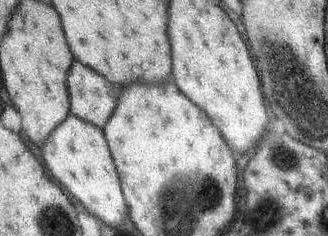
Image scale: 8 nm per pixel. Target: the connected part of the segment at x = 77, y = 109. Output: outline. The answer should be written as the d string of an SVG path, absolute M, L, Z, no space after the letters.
M81 62L73 64L73 72L69 72L68 89L73 100L73 114L99 128L111 118L121 92L119 86L113 86Z

